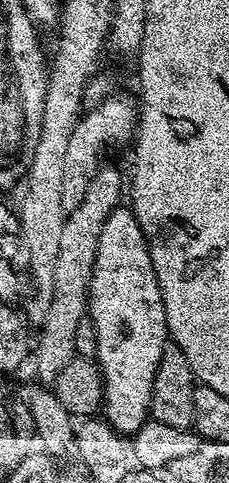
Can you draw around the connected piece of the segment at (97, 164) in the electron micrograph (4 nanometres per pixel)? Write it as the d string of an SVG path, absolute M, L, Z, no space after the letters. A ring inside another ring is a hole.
M117 92L112 97L103 100L103 104L94 111L82 113L71 132L71 140L67 144L67 153L63 163L63 196L66 207L72 208L82 203L83 196L87 193L87 186L91 184L95 172L103 165L101 157L112 146L127 145L128 147L134 141L138 121L138 103L134 99L132 102L122 92Z

